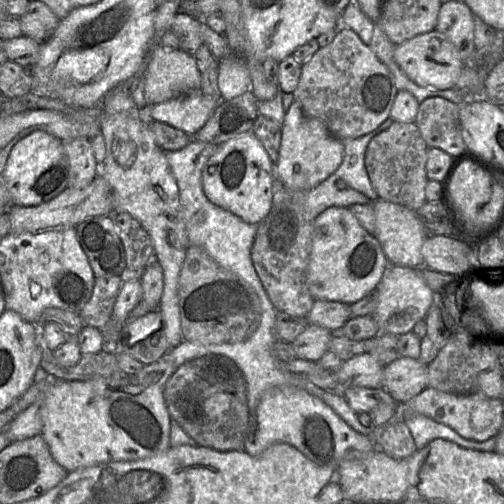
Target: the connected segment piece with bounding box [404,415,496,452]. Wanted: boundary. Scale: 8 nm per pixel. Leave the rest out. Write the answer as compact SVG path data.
M424 415L410 417L404 423L410 430L417 449L423 448L434 439L445 439L463 448L478 451L493 452L495 449L496 437L485 441L468 440L450 427Z

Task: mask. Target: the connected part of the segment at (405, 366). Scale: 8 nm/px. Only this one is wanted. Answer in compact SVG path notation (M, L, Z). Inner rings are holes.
M399 357L383 369L383 388L398 402L405 403L428 387L427 365L419 359Z

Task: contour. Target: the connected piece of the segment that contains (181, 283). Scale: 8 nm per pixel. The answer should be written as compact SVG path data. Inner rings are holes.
M189 246L178 280L183 340L203 344L236 343L249 338L260 322L257 295L217 263L203 248Z

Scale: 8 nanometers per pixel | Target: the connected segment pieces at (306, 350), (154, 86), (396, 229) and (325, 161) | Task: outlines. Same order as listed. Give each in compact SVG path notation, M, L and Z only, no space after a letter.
M309 323L290 344L298 359L317 361L328 351L331 336L330 330Z
M161 44L148 55L144 78L147 106L201 89L201 73L193 56Z
M379 197L372 202L375 213L375 231L373 235L381 244L388 262L408 267L424 265L421 248L426 238L425 228L423 220L416 211Z
M293 100L281 126L281 144L277 162L277 177L290 190L308 190L332 174L341 164L344 147L332 136L319 119L304 114L300 104Z

